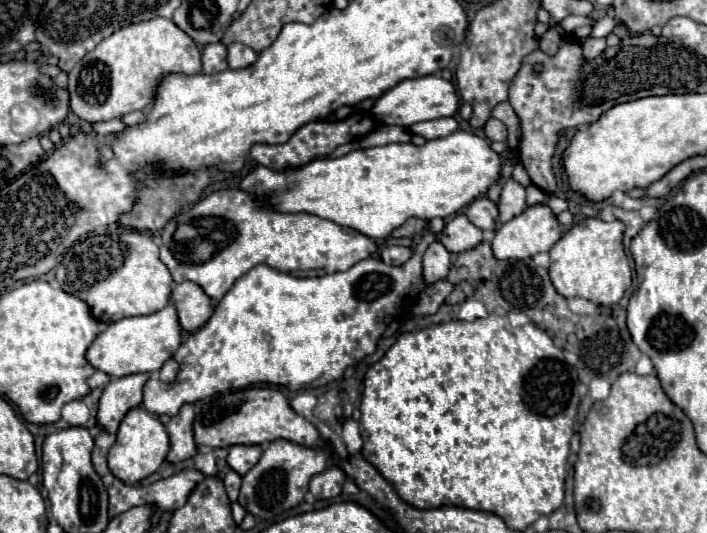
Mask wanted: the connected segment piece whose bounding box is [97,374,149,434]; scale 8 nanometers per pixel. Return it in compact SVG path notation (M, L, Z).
M129 374L121 378L111 378L105 386L99 400L97 426L109 434L115 434L123 416L141 404L143 384L149 380L149 374Z

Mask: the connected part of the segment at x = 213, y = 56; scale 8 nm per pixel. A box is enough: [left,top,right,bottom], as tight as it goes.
[201,42,227,74]

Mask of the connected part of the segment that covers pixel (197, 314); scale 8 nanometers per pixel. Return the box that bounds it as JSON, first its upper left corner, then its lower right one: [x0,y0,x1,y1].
[171,282,215,332]

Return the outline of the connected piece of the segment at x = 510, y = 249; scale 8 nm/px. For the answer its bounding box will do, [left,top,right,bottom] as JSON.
[493,204,563,260]

